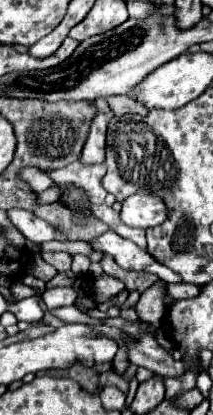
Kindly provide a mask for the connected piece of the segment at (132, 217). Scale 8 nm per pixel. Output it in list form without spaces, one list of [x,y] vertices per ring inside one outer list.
[[[131,195],[123,201],[121,221],[129,227],[157,227],[167,219],[167,207],[163,199],[155,195]]]

